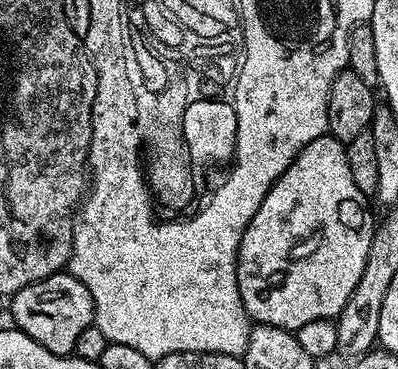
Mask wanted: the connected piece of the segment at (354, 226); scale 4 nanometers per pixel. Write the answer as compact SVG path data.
M327 134L308 142L308 146L304 146L304 150L300 150L298 157L294 159L292 166L288 166L288 170L284 170L282 177L270 187L264 202L260 202L260 210L256 210L252 222L248 222L248 230L244 230L244 238L240 242L238 285L240 286L240 298L244 302L244 310L250 316L251 321L297 330L307 325L308 322L316 322L318 319L333 321L337 318L344 310L353 290L356 289L356 284L360 281L365 260L368 258L369 247L372 246L376 220L370 217L370 203L371 201L360 190L360 186L356 186L352 178L352 170L348 170L348 154L343 141Z

